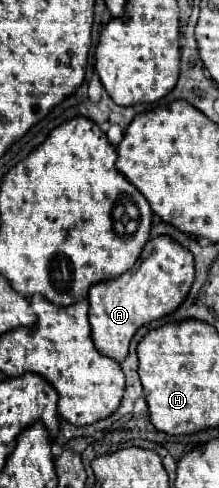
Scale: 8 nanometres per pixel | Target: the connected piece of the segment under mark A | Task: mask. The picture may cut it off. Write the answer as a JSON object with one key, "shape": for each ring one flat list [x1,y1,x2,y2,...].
{"shape":[[158,235,148,239,142,249,140,259,134,267,112,281,94,283,88,291,90,301,90,327,96,349,116,361,124,361,128,353,128,343,136,329,152,319,160,319,172,313,186,297,194,281,194,259,192,253,170,239,168,235]]}

